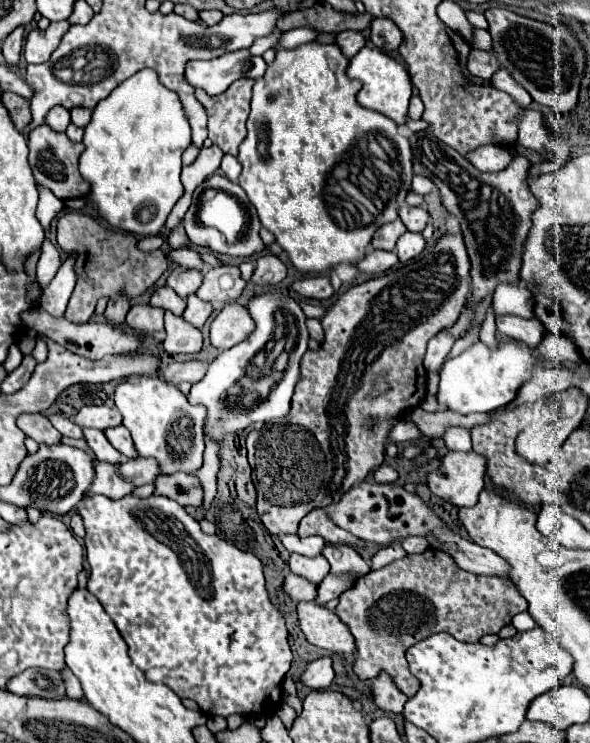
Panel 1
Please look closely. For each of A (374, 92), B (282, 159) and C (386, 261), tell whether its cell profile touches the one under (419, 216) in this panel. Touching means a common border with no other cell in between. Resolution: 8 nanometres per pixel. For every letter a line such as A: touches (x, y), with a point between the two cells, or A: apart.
A: apart
B: touches (398, 209)
C: apart

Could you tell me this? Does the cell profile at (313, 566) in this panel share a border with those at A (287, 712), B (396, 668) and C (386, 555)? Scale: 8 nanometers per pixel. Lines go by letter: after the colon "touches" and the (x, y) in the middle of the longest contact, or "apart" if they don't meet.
A: apart
B: apart
C: apart

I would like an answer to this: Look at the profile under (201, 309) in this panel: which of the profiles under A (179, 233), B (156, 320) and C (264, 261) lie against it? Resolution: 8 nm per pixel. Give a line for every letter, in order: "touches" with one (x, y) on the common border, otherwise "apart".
A: apart
B: apart
C: apart

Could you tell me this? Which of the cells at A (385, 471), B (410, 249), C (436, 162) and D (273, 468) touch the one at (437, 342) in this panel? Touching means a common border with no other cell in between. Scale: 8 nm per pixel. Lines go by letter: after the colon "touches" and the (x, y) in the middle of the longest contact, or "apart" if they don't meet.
A: apart
B: apart
C: touches (449, 334)
D: touches (426, 349)

